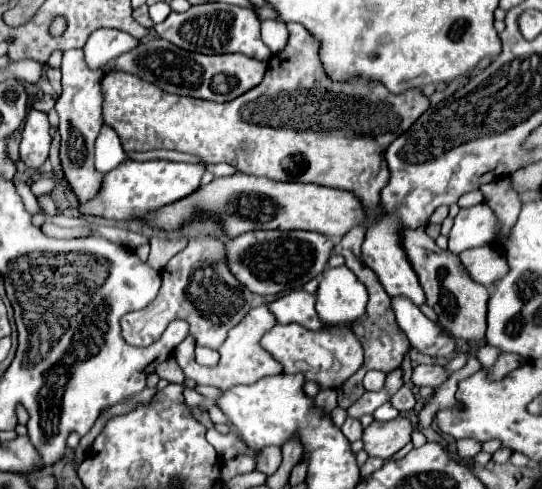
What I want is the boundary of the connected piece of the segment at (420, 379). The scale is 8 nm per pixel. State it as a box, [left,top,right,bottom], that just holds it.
[412,365,448,387]

